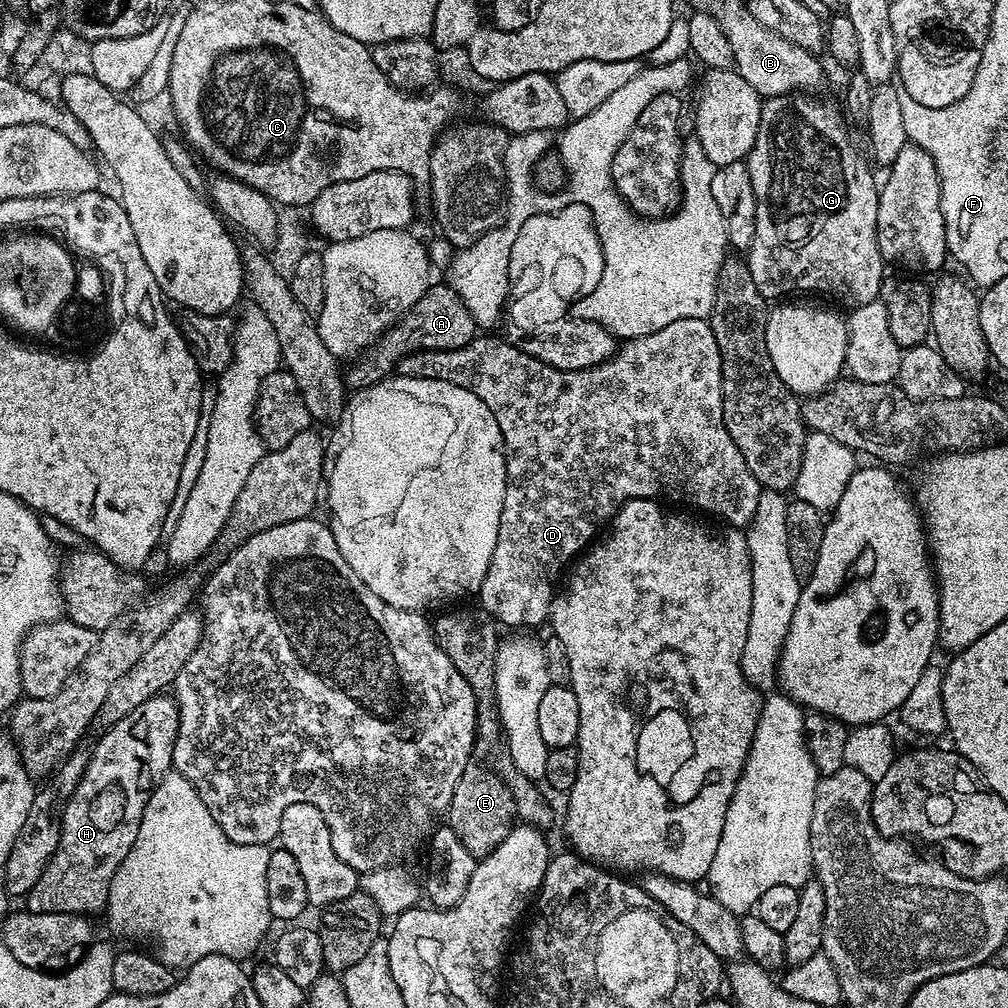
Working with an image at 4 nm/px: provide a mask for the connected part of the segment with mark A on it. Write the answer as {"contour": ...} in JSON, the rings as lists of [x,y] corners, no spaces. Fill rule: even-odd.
{"contour":[[[433,283],[424,291],[422,298],[418,298],[418,302],[410,306],[406,315],[400,317],[391,328],[387,328],[371,348],[355,357],[356,369],[352,372],[353,378],[356,379],[355,387],[365,388],[377,384],[385,379],[404,357],[412,356],[415,352],[458,350],[475,340],[477,335],[478,329],[470,310],[466,310],[451,284]]]}

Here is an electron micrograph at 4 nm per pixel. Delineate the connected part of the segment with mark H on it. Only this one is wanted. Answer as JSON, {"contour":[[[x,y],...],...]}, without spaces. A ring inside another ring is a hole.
{"contour":[[[161,694],[150,698],[146,702],[142,702],[142,706],[138,706],[134,710],[130,710],[130,714],[126,714],[126,718],[122,718],[117,724],[111,725],[107,729],[108,732],[96,744],[96,749],[91,749],[88,765],[82,774],[82,778],[78,782],[78,786],[74,790],[74,794],[69,798],[68,804],[64,807],[64,817],[60,820],[60,841],[58,842],[58,850],[50,858],[50,862],[46,866],[46,870],[42,870],[42,878],[38,878],[38,882],[33,886],[32,891],[26,897],[27,907],[37,912],[79,912],[81,914],[93,914],[92,912],[103,913],[108,907],[108,895],[110,894],[110,882],[114,878],[114,874],[118,870],[118,866],[122,866],[122,858],[126,858],[126,854],[130,854],[130,846],[134,846],[134,838],[138,838],[138,826],[142,822],[142,814],[146,802],[150,798],[150,794],[159,784],[160,779],[165,776],[172,768],[172,755],[174,754],[174,742],[178,734],[178,722],[180,721],[180,710],[175,699],[169,698],[167,695]]]}

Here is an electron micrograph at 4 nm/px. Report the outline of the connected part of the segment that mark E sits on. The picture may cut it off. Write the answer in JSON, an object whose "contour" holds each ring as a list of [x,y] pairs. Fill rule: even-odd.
{"contour":[[[479,606],[459,608],[440,614],[445,616],[434,620],[434,631],[440,649],[448,655],[450,662],[454,662],[458,674],[462,674],[462,678],[466,678],[466,682],[472,688],[476,699],[476,742],[475,758],[469,760],[466,770],[462,770],[462,778],[458,778],[447,801],[449,804],[446,824],[454,830],[454,834],[458,834],[462,846],[466,846],[466,850],[470,850],[472,856],[483,858],[489,856],[507,838],[514,827],[518,813],[513,789],[509,785],[507,788],[486,765],[478,762],[479,759],[484,760],[491,754],[496,739],[499,737],[501,739],[502,736],[500,713],[496,711],[496,683],[494,682],[498,624],[493,620],[492,615]]]}

